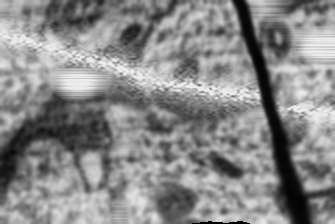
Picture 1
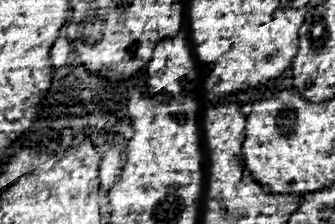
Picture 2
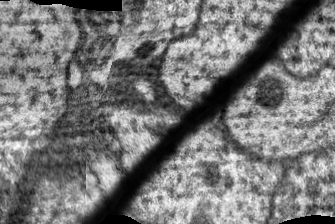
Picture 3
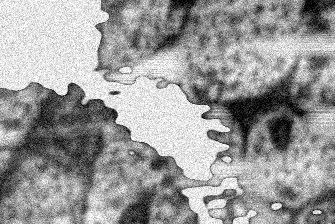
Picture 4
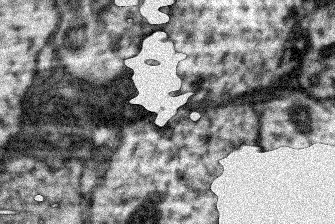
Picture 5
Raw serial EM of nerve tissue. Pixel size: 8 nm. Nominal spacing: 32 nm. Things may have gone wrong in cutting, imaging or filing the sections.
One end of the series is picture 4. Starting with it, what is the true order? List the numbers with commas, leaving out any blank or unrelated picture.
4, 5, 2, 3, 1

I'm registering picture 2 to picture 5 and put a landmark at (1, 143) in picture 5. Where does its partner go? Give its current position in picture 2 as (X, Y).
(12, 142)

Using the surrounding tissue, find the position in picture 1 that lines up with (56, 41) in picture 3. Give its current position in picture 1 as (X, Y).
(29, 7)

